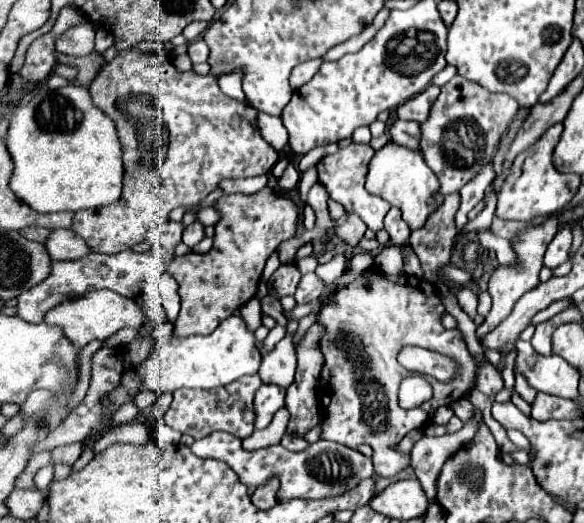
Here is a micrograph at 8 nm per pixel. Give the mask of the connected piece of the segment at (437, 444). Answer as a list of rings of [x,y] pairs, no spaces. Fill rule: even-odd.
[[[475,408],[473,412],[473,420],[467,420],[465,426],[455,432],[455,434],[447,434],[447,436],[439,436],[439,438],[429,438],[423,436],[411,450],[411,468],[417,476],[417,480],[421,482],[429,506],[433,502],[437,502],[437,476],[441,472],[441,466],[445,464],[445,460],[459,450],[459,446],[465,440],[471,440],[477,432],[477,426],[483,424],[483,414],[479,408]]]

